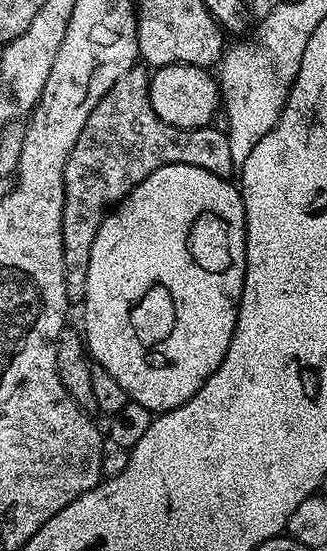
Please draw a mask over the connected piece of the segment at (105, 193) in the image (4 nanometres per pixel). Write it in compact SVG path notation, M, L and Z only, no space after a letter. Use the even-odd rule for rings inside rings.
M135 64L131 70L124 72L124 76L120 76L120 80L116 80L116 84L112 84L112 88L108 88L100 104L92 108L92 116L88 116L88 124L84 124L64 168L66 195L62 217L62 255L66 269L66 297L71 303L81 303L85 299L88 260L92 260L92 240L108 211L135 190L145 178L152 176L156 168L164 168L168 164L188 164L223 176L229 175L230 169L235 169L225 129L214 129L213 125L202 126L198 130L185 130L164 124L164 120L152 112L150 79L145 65Z

